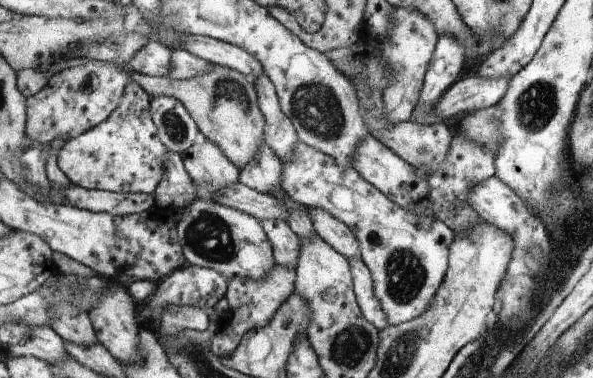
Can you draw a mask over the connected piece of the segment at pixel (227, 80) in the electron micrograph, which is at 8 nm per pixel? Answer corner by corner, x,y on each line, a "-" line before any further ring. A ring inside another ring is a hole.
221,64
211,65
212,68
207,73
186,80
172,80
169,76
141,75
139,72
133,73
133,77
153,98
157,96
175,96
179,101
182,101
189,113
197,120
201,133
211,141
218,143
226,156
241,169
250,164
250,161
256,156
256,151
260,148
260,143
265,140
266,117
260,108
256,84
251,77

